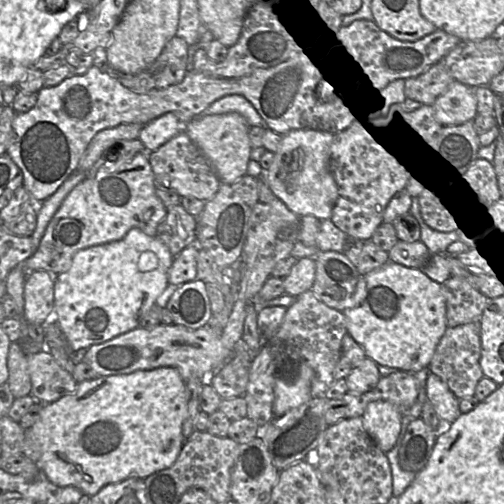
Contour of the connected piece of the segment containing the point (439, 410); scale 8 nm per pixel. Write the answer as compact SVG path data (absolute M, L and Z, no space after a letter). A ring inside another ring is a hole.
M431 372L427 377L426 390L428 400L433 405L439 419L453 423L464 414L459 409L459 399L440 377Z

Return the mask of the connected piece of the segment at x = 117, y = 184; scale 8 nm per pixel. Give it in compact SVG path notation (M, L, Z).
M138 153L127 164L105 161L94 178L86 178L67 195L49 222L35 253L21 266L26 272L45 270L54 277L67 271L74 254L81 249L121 240L132 228L142 230L148 236L156 236L158 225L166 218L167 208L156 194L155 176L146 153Z

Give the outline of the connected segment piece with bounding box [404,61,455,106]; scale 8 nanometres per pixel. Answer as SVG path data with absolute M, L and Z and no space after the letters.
M441 61L423 74L409 78L404 83L404 99L422 105L433 106L439 96L455 81Z

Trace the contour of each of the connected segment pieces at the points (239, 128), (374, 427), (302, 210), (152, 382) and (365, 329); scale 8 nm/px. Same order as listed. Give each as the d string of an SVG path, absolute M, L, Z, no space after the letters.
M239 113L200 115L183 125L183 131L206 156L222 184L232 184L247 174L252 146L250 124Z
M377 400L367 405L362 415L363 426L384 453L395 446L401 433L402 417L391 402Z
M313 129L291 130L284 135L280 148L261 178L278 199L299 217L312 215L319 220L331 219L338 198L338 188L330 170L330 148L334 133Z
M174 367L83 381L73 393L43 405L39 419L30 428L41 448L41 457L35 463L52 483L77 487L89 496L110 483L133 477L145 479L171 467L177 460L186 440L182 433L186 412L186 382Z
M389 261L385 265L360 275L351 305L342 311L348 333L377 364L415 373L428 367L435 350L447 330L446 299L443 285L429 278L422 269L408 268Z

